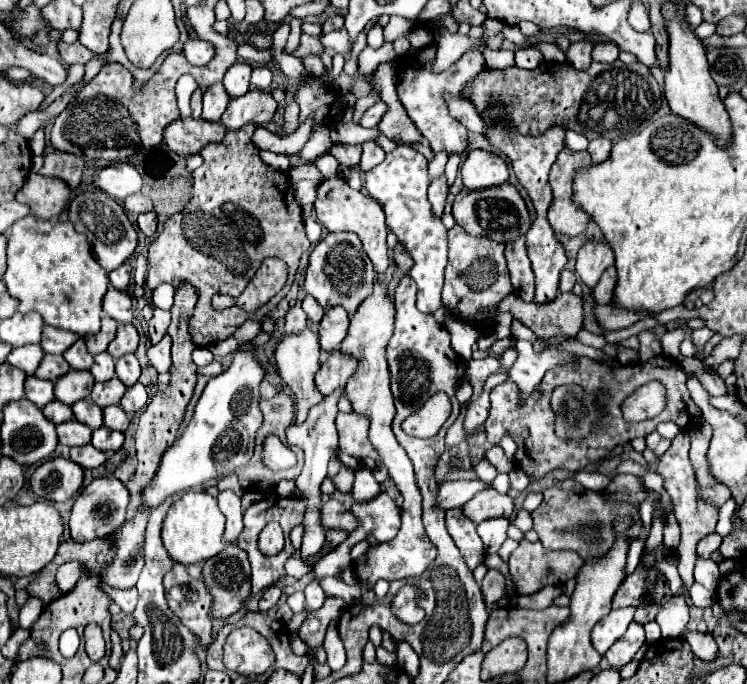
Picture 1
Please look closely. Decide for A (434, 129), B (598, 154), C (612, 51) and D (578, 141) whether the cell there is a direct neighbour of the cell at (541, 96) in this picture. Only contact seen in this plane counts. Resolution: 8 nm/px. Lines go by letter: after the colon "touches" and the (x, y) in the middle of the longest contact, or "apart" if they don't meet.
A: touches (471, 79)
B: touches (603, 136)
C: touches (605, 63)
D: touches (579, 133)

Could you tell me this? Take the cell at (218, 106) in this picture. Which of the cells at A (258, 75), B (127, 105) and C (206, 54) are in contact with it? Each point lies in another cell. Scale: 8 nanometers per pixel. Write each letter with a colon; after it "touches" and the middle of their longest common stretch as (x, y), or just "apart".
A: apart
B: touches (212, 85)
C: apart

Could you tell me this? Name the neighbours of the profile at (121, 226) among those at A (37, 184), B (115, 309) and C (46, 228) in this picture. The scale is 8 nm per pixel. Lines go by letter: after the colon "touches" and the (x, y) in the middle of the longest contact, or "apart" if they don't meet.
A: touches (68, 202)
B: apart
C: touches (88, 244)

